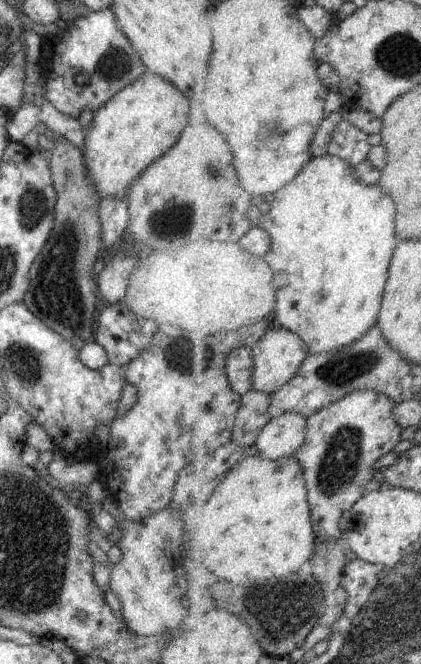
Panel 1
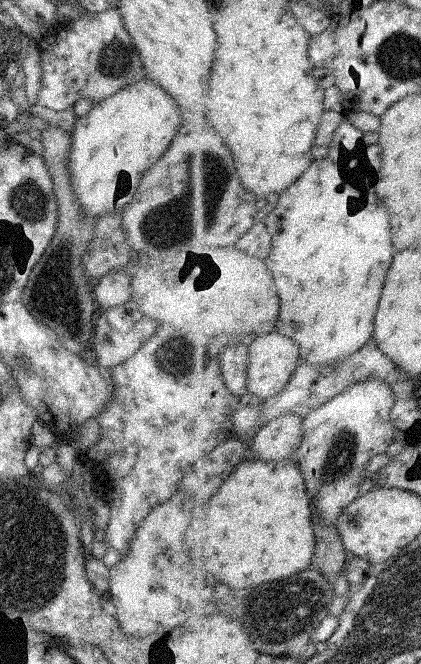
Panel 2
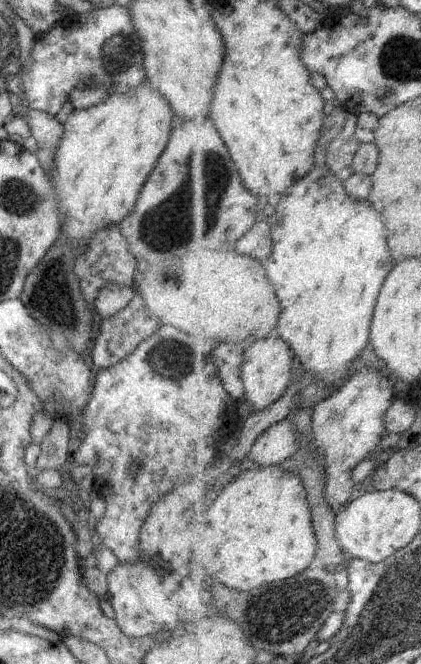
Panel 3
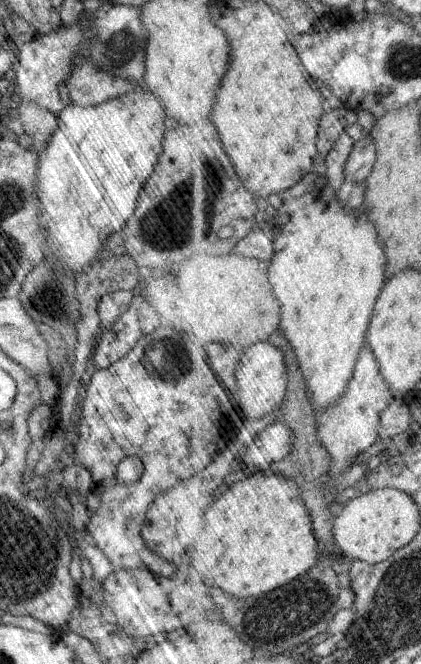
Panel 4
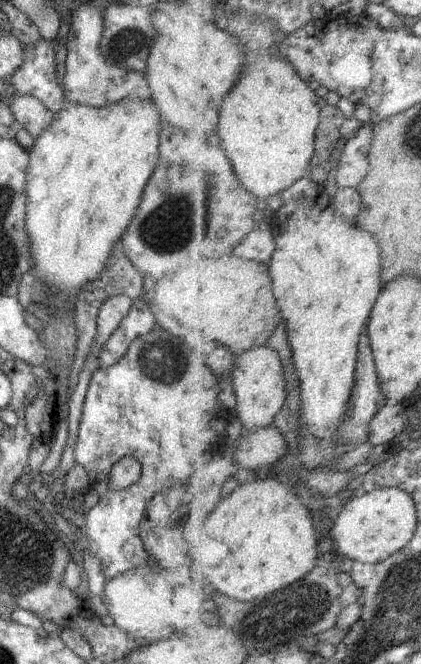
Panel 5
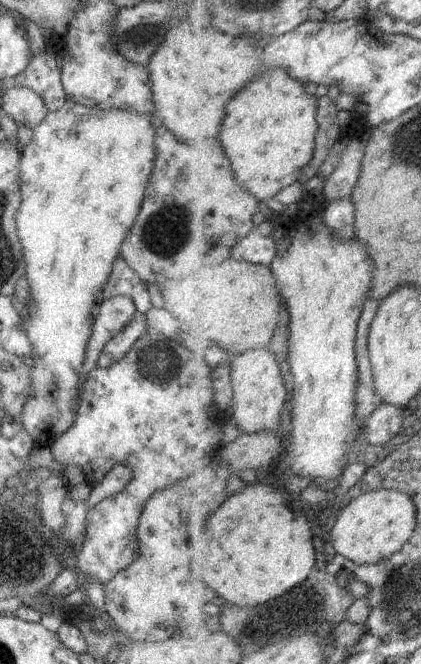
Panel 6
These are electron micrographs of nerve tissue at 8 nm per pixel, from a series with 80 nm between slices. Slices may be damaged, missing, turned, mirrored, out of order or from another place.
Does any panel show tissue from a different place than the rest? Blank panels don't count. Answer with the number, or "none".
none

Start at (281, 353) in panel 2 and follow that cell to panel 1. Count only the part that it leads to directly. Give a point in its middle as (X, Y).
(278, 358)

